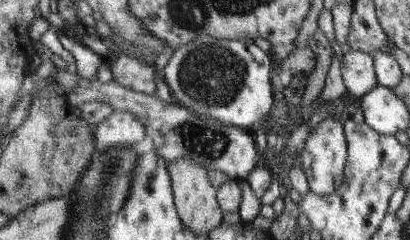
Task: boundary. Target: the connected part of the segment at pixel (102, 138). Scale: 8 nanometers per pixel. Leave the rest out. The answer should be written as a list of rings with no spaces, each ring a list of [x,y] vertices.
[[[114,111],[107,119],[95,125],[95,150],[114,147],[132,147],[145,138],[145,126],[130,112]]]

